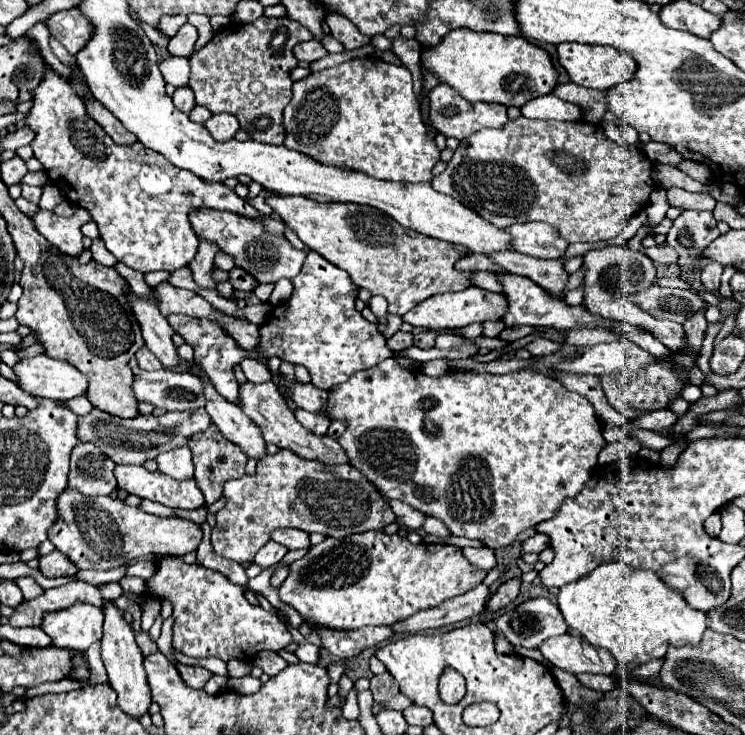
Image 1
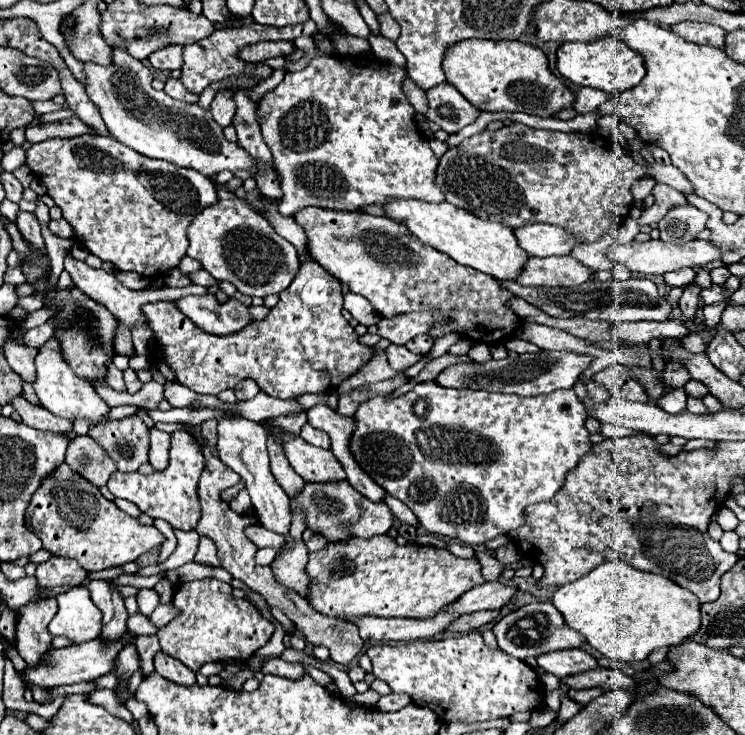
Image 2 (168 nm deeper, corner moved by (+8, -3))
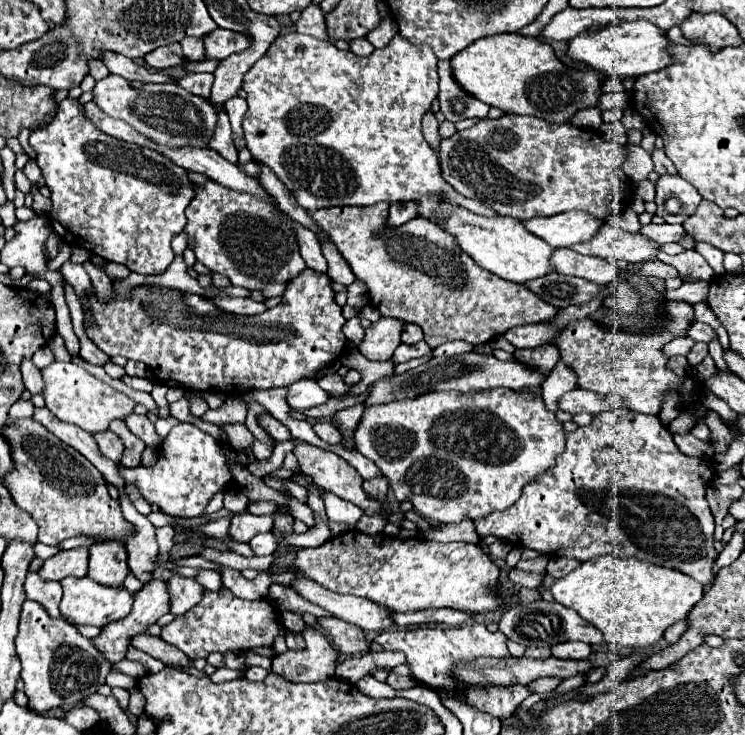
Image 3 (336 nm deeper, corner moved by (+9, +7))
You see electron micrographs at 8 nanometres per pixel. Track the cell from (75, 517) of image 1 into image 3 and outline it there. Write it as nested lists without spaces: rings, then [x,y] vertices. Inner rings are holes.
[[[23,418],[7,424],[3,428],[3,438],[7,438],[11,446],[11,458],[15,458],[15,470],[11,470],[7,478],[3,478],[3,484],[7,486],[13,502],[21,510],[29,512],[39,524],[39,538],[37,538],[39,542],[57,546],[59,542],[71,536],[95,536],[97,540],[107,540],[107,538],[125,540],[131,534],[131,524],[125,522],[119,500],[113,500],[109,496],[101,472],[77,450],[61,442],[55,434],[51,434],[45,426],[41,426],[33,418]]]

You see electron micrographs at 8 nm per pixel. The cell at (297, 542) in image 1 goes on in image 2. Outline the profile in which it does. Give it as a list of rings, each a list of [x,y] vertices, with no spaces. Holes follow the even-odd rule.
[[[256,524],[256,526],[248,526],[244,530],[244,534],[248,536],[248,540],[252,540],[258,548],[264,548],[264,546],[272,546],[272,548],[282,548],[284,546],[284,536],[278,536],[276,532],[270,532],[266,530],[262,524]]]

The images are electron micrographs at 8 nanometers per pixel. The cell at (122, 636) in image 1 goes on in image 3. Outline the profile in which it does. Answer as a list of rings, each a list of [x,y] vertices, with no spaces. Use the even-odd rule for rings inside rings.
[[[97,542],[89,548],[89,578],[107,586],[121,586],[129,574],[123,542]]]

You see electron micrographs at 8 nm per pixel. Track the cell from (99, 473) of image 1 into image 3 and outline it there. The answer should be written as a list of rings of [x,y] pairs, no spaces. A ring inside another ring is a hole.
[[[105,430],[105,432],[99,432],[95,434],[95,440],[99,444],[99,450],[103,456],[107,456],[109,460],[113,462],[119,462],[121,460],[121,454],[123,454],[123,442],[117,434],[113,434],[111,430]]]

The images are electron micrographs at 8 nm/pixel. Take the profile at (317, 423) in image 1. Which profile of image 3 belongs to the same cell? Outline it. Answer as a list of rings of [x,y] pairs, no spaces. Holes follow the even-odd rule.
[[[315,422],[313,430],[315,430],[315,434],[321,440],[325,440],[329,444],[339,444],[341,442],[341,434],[339,434],[339,430],[331,422]]]

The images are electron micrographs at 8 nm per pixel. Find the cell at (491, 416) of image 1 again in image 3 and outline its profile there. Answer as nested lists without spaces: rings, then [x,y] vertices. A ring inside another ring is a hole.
[[[493,388],[493,390],[485,390],[485,392],[471,392],[471,394],[459,394],[459,392],[429,392],[423,396],[417,396],[413,400],[399,400],[399,402],[389,402],[385,406],[371,406],[365,410],[367,414],[363,414],[361,422],[359,422],[359,430],[355,430],[355,442],[357,442],[357,450],[367,456],[369,460],[373,460],[377,464],[377,468],[387,476],[397,500],[409,500],[415,510],[421,514],[421,518],[425,518],[427,522],[439,522],[439,524],[457,524],[463,520],[475,520],[475,518],[483,518],[495,510],[505,510],[511,504],[515,504],[515,500],[519,498],[523,486],[535,478],[539,478],[539,474],[547,472],[553,464],[555,458],[563,452],[565,448],[565,432],[561,422],[555,418],[555,414],[547,412],[543,400],[529,400],[523,396],[517,396],[515,390],[509,388]]]

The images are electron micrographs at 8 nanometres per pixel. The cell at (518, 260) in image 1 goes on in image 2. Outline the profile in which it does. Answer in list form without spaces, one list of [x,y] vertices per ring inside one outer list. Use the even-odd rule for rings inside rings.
[[[550,256],[550,258],[530,258],[524,264],[524,272],[516,282],[526,286],[578,286],[590,280],[592,270],[584,268],[572,256]]]

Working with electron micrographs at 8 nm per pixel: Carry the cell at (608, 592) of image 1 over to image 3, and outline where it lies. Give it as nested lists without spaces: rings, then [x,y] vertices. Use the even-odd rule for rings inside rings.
[[[603,554],[583,562],[571,574],[559,578],[551,592],[559,604],[575,610],[581,618],[599,628],[607,643],[631,648],[653,646],[663,638],[669,626],[687,618],[691,608],[703,598],[703,586],[691,576],[615,554]]]

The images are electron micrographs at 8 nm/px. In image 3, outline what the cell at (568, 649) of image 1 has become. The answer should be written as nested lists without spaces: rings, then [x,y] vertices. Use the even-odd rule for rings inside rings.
[[[561,642],[551,648],[555,658],[569,658],[569,660],[587,660],[591,654],[591,646],[583,642]]]

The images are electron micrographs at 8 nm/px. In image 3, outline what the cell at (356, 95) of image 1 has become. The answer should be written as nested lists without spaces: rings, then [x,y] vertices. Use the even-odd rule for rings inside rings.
[[[289,32],[289,34],[277,36],[273,40],[273,44],[269,46],[269,50],[265,52],[265,56],[259,58],[255,62],[255,66],[245,74],[243,90],[247,92],[247,106],[249,106],[249,110],[243,116],[243,124],[241,124],[247,150],[251,152],[253,160],[269,166],[275,172],[275,176],[293,192],[295,200],[305,210],[319,210],[319,208],[333,208],[333,206],[369,206],[369,204],[377,204],[377,202],[407,202],[407,200],[417,200],[423,194],[441,194],[449,202],[455,202],[479,216],[499,216],[491,208],[483,206],[481,202],[475,202],[471,198],[457,194],[453,190],[453,186],[449,186],[443,180],[437,154],[435,154],[435,150],[431,150],[431,146],[425,142],[425,138],[421,134],[421,118],[425,112],[431,110],[431,102],[437,98],[437,92],[439,92],[437,58],[429,46],[415,46],[415,44],[407,42],[407,38],[403,38],[401,34],[395,34],[393,40],[385,48],[375,50],[367,58],[359,58],[353,52],[337,50],[333,44],[327,44],[325,40]]]

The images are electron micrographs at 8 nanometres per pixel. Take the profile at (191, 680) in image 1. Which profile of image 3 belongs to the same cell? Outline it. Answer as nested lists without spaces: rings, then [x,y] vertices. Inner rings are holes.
[[[137,634],[135,638],[131,638],[129,644],[133,648],[161,660],[163,664],[177,664],[177,666],[189,666],[191,664],[183,652],[179,652],[175,646],[163,642],[161,638],[155,638],[151,634]]]

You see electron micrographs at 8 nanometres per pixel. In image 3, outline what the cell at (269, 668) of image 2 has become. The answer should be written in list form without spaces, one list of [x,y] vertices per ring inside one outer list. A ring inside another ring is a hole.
[[[307,628],[303,638],[307,648],[297,652],[289,650],[281,656],[275,656],[271,672],[283,676],[289,682],[321,682],[333,678],[339,652],[317,628]]]

